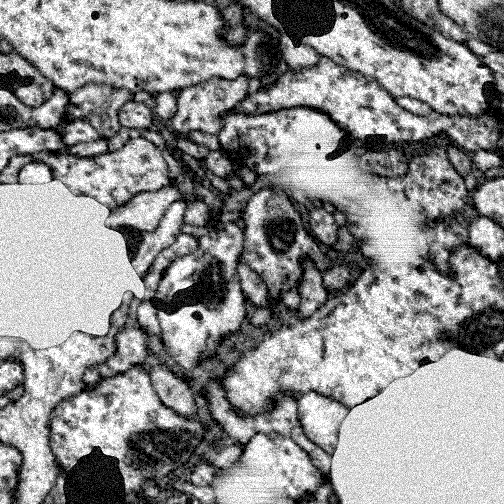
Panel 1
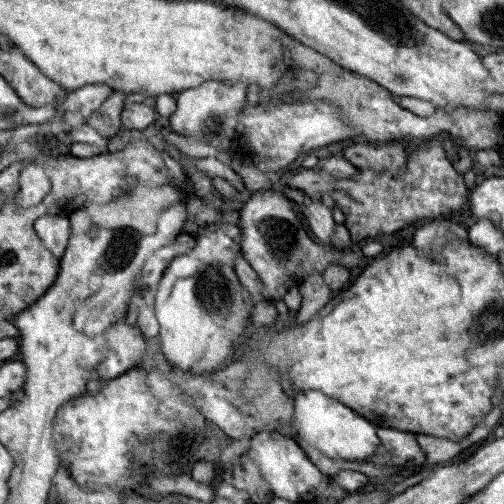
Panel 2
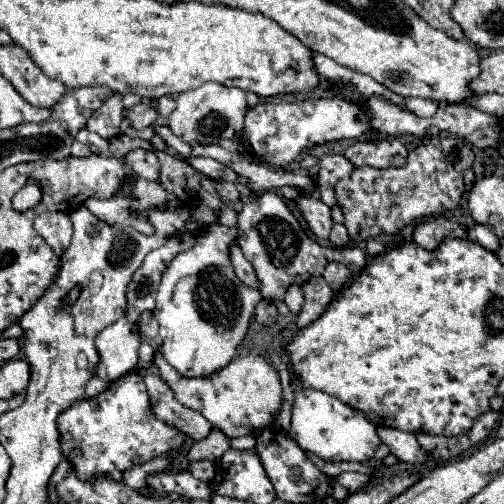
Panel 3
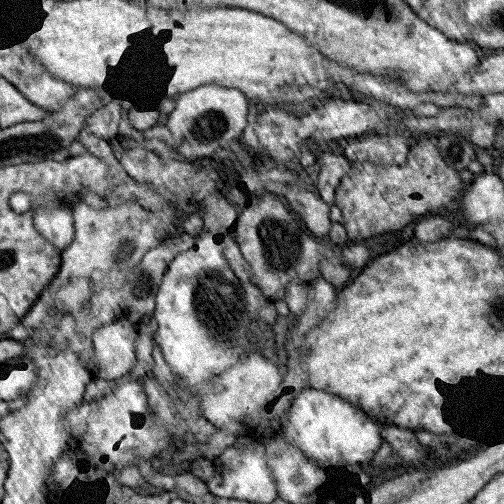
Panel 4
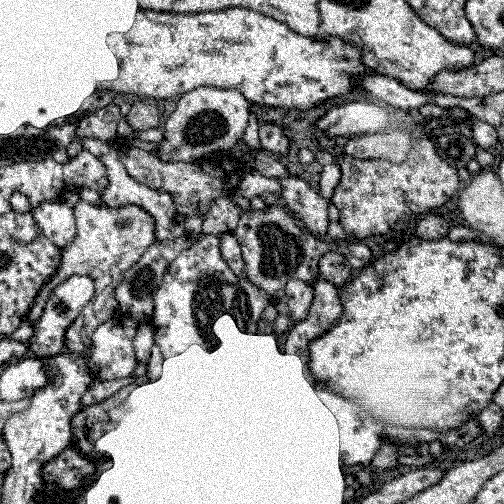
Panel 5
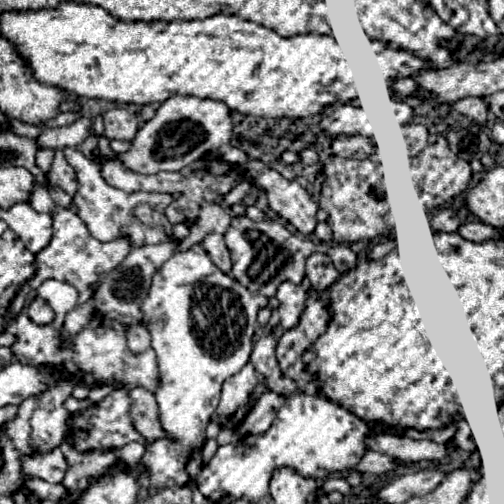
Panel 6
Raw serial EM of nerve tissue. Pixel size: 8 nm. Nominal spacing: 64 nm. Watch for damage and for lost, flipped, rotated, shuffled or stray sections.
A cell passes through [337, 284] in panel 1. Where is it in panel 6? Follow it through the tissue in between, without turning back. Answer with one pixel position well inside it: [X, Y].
[322, 273]

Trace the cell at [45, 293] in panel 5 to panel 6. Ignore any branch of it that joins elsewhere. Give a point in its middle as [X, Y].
[74, 250]

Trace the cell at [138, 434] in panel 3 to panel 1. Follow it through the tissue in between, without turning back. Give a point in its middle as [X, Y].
[111, 438]

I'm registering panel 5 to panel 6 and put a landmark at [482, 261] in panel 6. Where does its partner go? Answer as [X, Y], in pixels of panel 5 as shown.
[464, 267]

